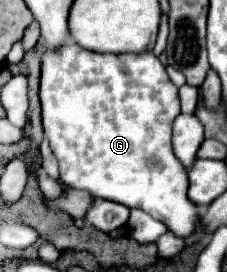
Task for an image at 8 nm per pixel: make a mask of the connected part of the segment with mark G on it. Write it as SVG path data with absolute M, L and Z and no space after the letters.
M69 42L69 44L65 44L65 48L57 48L57 52L47 50L45 56L41 58L39 98L41 98L43 132L45 132L45 138L49 140L49 146L53 148L53 154L57 156L63 184L67 184L71 188L77 188L77 190L85 190L93 198L105 198L105 200L113 200L113 202L119 202L119 204L127 204L127 208L141 208L143 212L147 212L149 216L163 222L169 230L173 230L181 238L189 236L195 230L195 226L199 222L199 214L197 214L197 206L187 198L187 186L189 186L187 168L177 160L177 156L171 148L171 128L173 128L171 124L173 124L175 116L181 112L179 110L177 86L169 80L169 76L165 72L165 66L161 66L161 60L157 56L153 56L151 52L145 52L145 54L103 54L103 52L85 50L85 48L77 46L75 42Z

